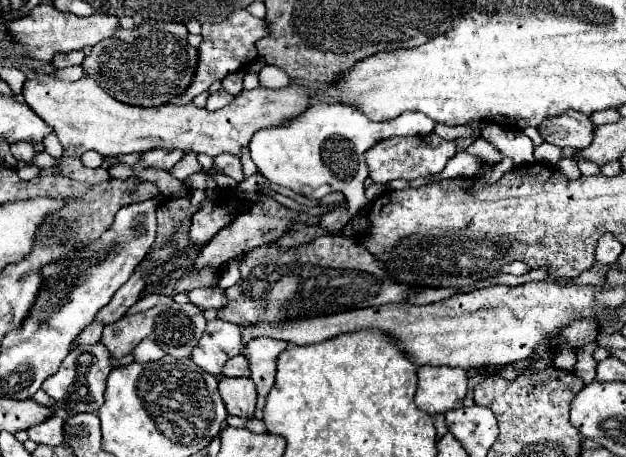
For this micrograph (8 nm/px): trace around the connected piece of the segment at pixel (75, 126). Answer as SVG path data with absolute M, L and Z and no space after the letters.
M39 74L35 80L25 82L23 98L27 106L41 116L57 134L63 156L57 162L57 170L61 176L89 184L101 184L109 179L106 169L87 169L83 167L80 156L87 150L95 150L101 156L117 156L131 152L149 152L155 148L179 148L209 154L211 158L219 154L235 154L239 156L241 148L249 144L251 136L267 126L287 122L301 112L305 112L311 104L311 94L307 88L291 84L281 90L255 88L243 90L233 102L217 112L209 112L207 108L197 108L193 102L189 104L165 104L159 108L141 108L121 104L111 98L105 90L93 84L91 78L81 78L77 82L53 80L49 74Z

